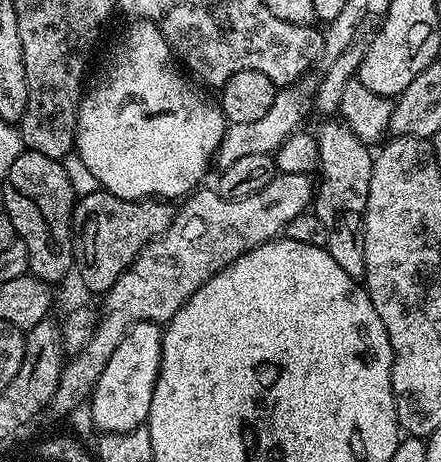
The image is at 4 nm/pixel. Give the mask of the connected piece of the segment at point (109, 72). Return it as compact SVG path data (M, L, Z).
M150 20L129 24L132 25L125 30L124 37L113 46L96 89L85 91L80 97L74 152L86 162L87 168L94 170L94 178L98 178L100 188L105 192L127 200L159 198L176 202L187 197L203 181L200 179L208 164L210 168L213 163L226 121L219 107L213 101L211 104L182 71L171 46L160 33L160 27Z

